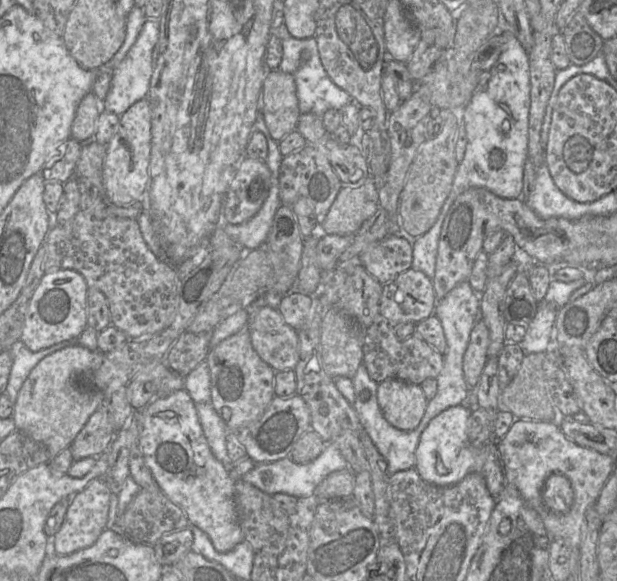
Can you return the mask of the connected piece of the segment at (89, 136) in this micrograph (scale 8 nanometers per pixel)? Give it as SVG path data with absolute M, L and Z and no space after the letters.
M93 92L86 94L78 104L71 126L71 138L86 143L94 138L101 113L101 103Z

